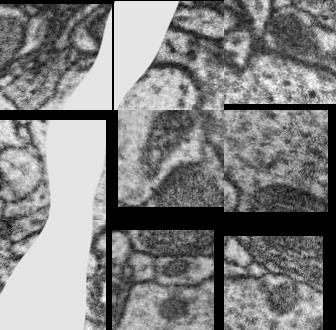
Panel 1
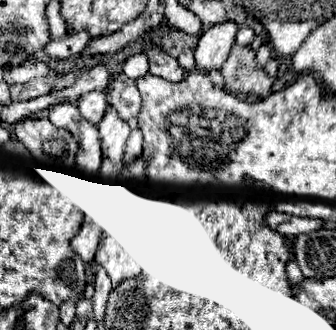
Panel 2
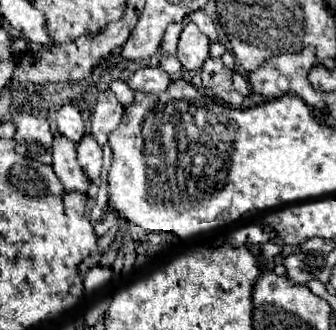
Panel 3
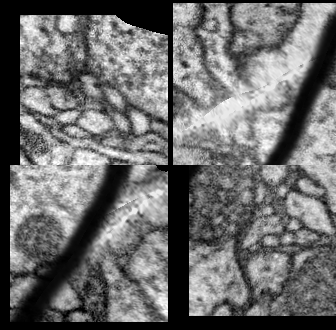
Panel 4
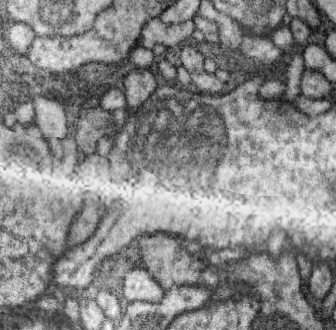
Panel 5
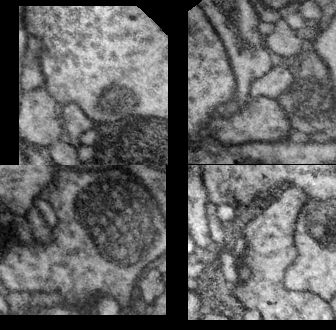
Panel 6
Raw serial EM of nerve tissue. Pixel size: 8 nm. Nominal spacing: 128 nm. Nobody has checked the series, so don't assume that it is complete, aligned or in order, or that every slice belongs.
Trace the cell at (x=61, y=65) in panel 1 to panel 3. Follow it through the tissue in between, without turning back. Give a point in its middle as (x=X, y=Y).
(x=217, y=77)

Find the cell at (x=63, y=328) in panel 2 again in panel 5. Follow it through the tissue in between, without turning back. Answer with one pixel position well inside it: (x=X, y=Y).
(x=91, y=314)

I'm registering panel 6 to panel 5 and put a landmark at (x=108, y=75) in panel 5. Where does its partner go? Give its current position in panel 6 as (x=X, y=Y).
(x=248, y=223)

